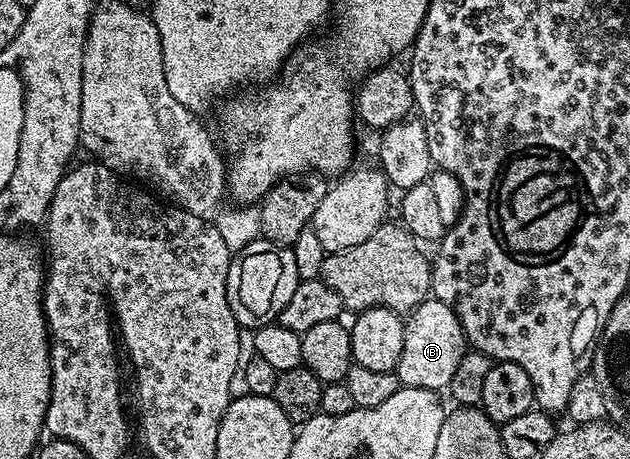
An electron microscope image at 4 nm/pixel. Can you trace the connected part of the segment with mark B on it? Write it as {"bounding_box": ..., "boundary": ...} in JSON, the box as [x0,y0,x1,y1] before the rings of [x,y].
{"bounding_box":[396,297,466,393],"boundary":[[[431,297],[423,299],[407,316],[404,324],[402,357],[398,357],[396,376],[401,387],[421,387],[440,393],[449,386],[458,361],[466,354],[464,330],[450,305]]]}

